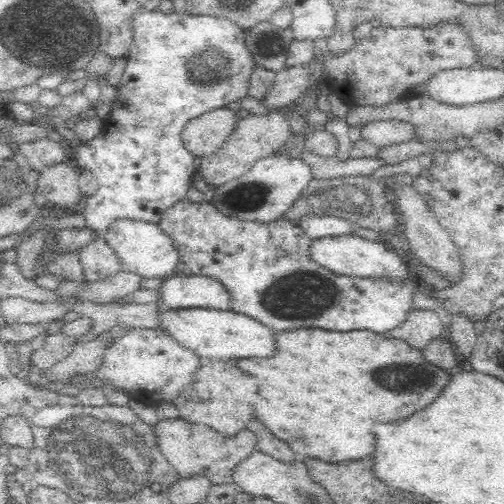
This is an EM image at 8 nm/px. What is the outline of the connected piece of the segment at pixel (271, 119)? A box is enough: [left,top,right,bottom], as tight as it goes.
[196,112,290,188]

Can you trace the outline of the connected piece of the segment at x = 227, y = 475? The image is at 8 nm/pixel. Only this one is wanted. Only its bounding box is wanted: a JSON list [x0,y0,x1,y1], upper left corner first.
[153,418,256,488]

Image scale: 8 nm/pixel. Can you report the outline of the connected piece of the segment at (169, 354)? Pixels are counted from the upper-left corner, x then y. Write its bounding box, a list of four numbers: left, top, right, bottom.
[90,328,201,405]

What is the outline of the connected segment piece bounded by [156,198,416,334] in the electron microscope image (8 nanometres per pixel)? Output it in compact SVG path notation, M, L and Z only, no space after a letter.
M186 198L167 208L156 224L176 245L180 261L184 262L189 274L216 279L230 295L230 310L265 323L275 332L316 328L341 333L366 329L383 334L404 322L404 314L413 309L416 288L412 285L347 277L328 270L311 257L313 240L288 219L243 221L222 214L210 201L192 202Z

